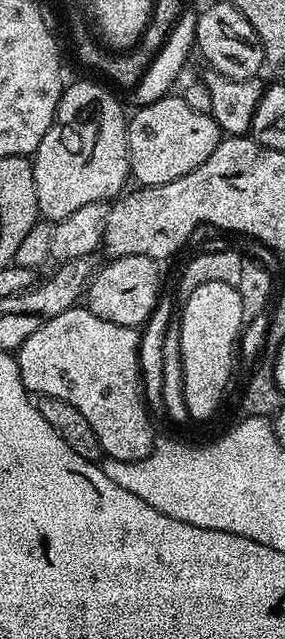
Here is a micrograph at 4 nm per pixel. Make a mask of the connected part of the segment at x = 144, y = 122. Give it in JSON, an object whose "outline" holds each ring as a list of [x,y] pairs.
{"outline":[[[166,94],[152,104],[139,106],[134,112],[135,115],[129,116],[126,125],[126,144],[130,158],[130,174],[133,182],[136,181],[135,184],[155,187],[168,181],[176,181],[176,177],[184,177],[184,173],[192,173],[192,169],[204,165],[204,161],[212,157],[219,145],[220,132],[216,121],[209,114],[196,113],[196,109],[192,109],[192,105],[188,105],[188,101],[184,101],[181,94]]]}

